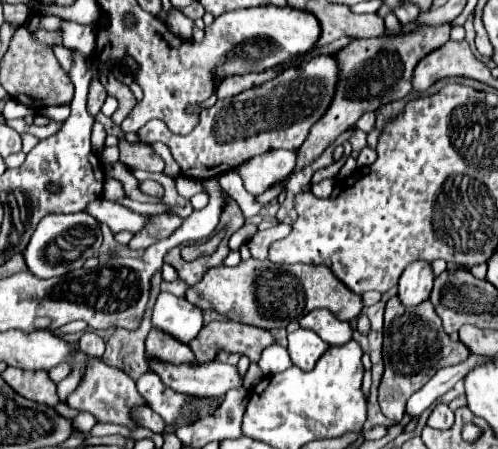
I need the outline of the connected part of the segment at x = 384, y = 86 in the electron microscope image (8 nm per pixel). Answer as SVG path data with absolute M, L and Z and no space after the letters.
M439 25L439 27L423 27L419 31L413 31L411 35L401 37L373 37L373 39L355 39L349 45L345 45L337 53L337 61L341 67L341 81L337 95L327 109L327 115L315 127L311 129L311 135L307 137L307 143L299 149L297 157L297 169L309 165L313 159L317 159L327 145L331 145L345 129L349 129L363 113L377 111L381 105L403 99L411 91L411 77L417 63L429 55L431 51L439 49L449 41L449 29L451 25Z

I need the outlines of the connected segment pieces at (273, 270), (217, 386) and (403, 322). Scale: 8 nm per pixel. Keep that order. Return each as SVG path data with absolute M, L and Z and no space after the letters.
M247 259L241 261L237 267L211 267L203 273L203 279L187 289L185 299L193 303L199 309L215 309L217 313L225 315L231 321L255 325L261 329L275 329L275 327L287 327L291 321L299 321L303 315L307 315L313 309L329 309L335 317L341 321L353 321L359 317L363 309L361 295L347 289L339 279L331 273L325 265L275 265L269 259Z
M151 357L149 367L153 373L161 377L161 381L169 389L177 393L185 393L185 395L217 397L217 395L225 395L227 391L235 387L243 387L237 367L219 363L219 361L211 361L203 365L199 363L173 365L173 363L165 363L161 359Z
M391 297L385 307L385 341L383 341L383 361L385 373L379 385L379 405L385 417L399 423L403 419L403 409L407 399L419 391L439 369L457 365L469 357L469 349L461 341L453 341L441 327L441 319L429 301L415 307L405 307L399 297Z

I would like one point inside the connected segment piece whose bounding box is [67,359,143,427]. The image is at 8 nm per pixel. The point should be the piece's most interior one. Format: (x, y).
(106, 392)

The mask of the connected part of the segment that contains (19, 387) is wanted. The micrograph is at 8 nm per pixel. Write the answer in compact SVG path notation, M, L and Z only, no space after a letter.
M7 367L1 377L9 387L13 387L25 399L47 403L55 407L59 403L57 385L49 379L47 371L19 371L15 367Z

